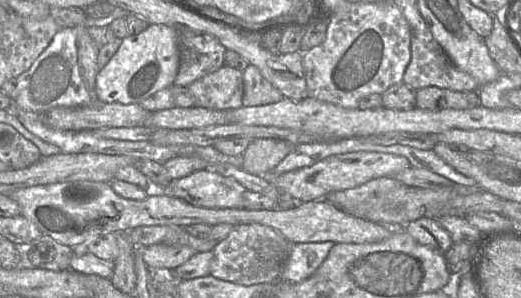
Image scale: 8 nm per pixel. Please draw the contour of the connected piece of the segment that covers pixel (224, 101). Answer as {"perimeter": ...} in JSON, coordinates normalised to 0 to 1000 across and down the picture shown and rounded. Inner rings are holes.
{"perimeter":[[[434,218],[359,295],[370,319],[374,359],[447,369],[466,356],[466,238]]]}

